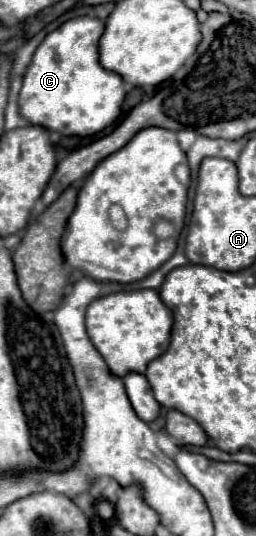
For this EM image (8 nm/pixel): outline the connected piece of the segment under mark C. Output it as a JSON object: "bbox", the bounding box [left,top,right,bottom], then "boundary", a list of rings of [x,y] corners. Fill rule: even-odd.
{"bbox":[18,17,124,135],"boundary":[[[74,17],[48,33],[36,49],[28,71],[24,73],[18,97],[20,113],[32,123],[62,135],[96,135],[112,125],[122,113],[124,79],[106,71],[98,61],[98,41],[104,33],[104,21],[98,17]]]}

